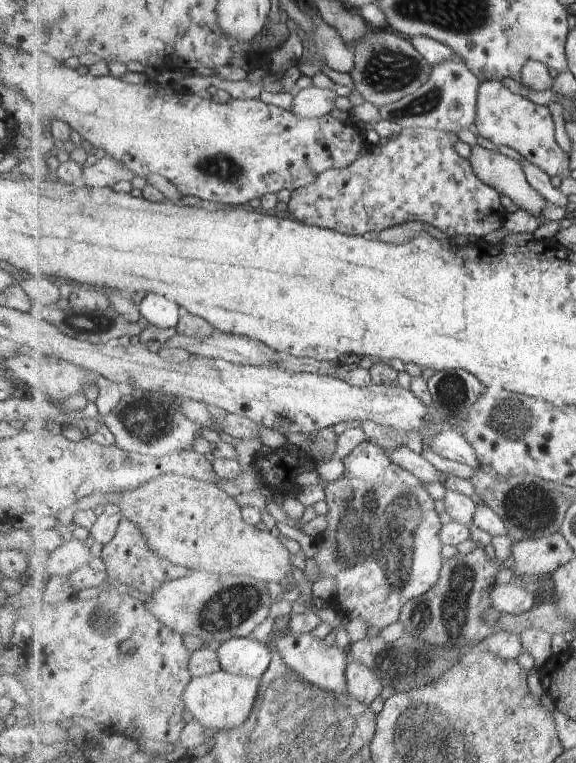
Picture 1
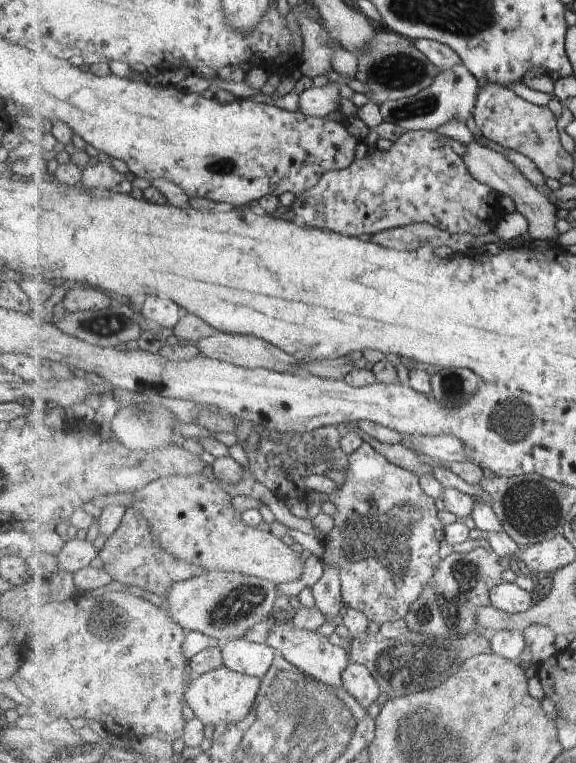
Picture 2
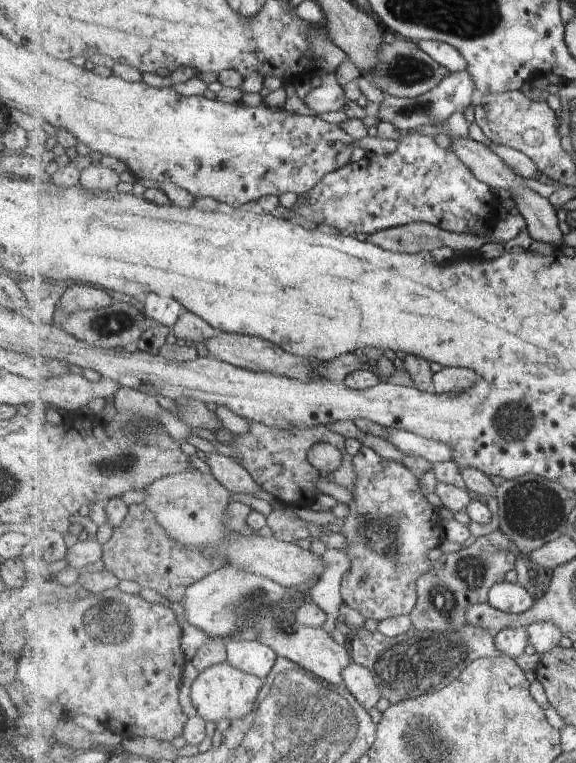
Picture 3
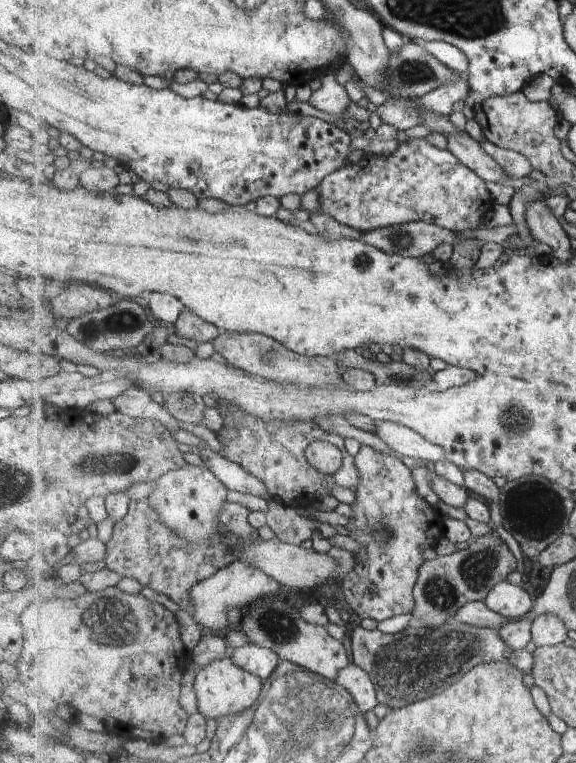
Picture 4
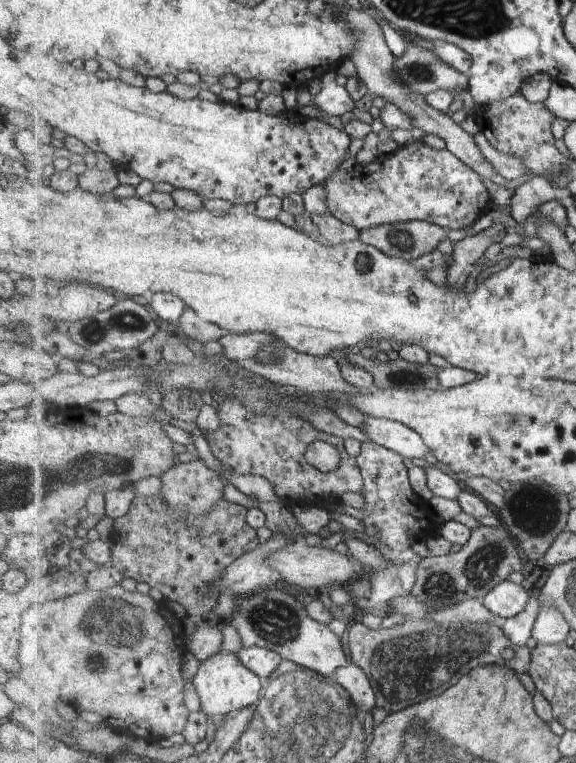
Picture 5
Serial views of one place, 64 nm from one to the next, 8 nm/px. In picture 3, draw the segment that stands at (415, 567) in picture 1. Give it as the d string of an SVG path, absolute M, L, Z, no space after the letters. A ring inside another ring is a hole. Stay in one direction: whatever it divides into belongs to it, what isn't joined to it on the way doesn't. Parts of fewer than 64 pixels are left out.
M363 445L359 454L354 456L354 467L358 474L357 482L355 488L351 489L349 514L341 526L341 533L348 543L348 547L341 550L352 562L342 582L344 603L357 610L365 619L372 618L377 622L411 614L418 601L420 578L433 568L435 562L427 558L427 551L438 548L443 537L446 537L445 522L441 520L438 508L427 502L419 480L407 466L383 458L374 448Z

